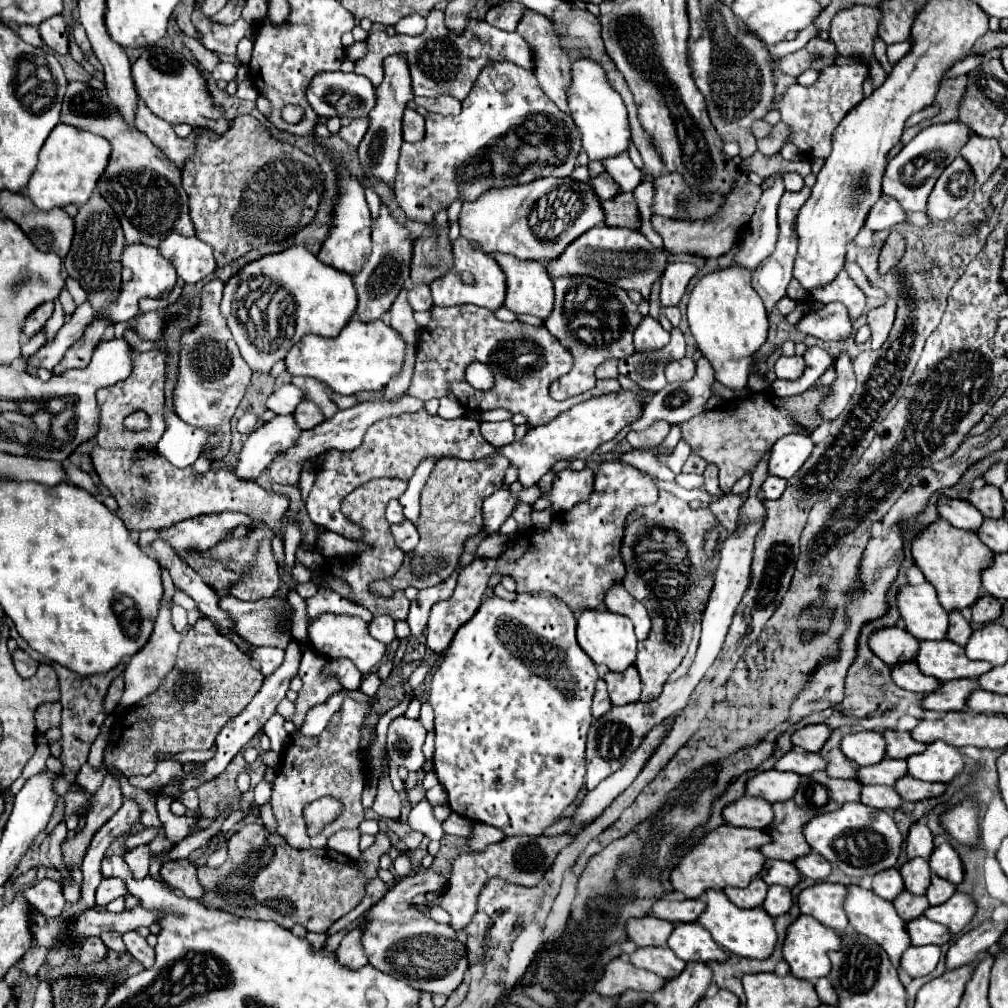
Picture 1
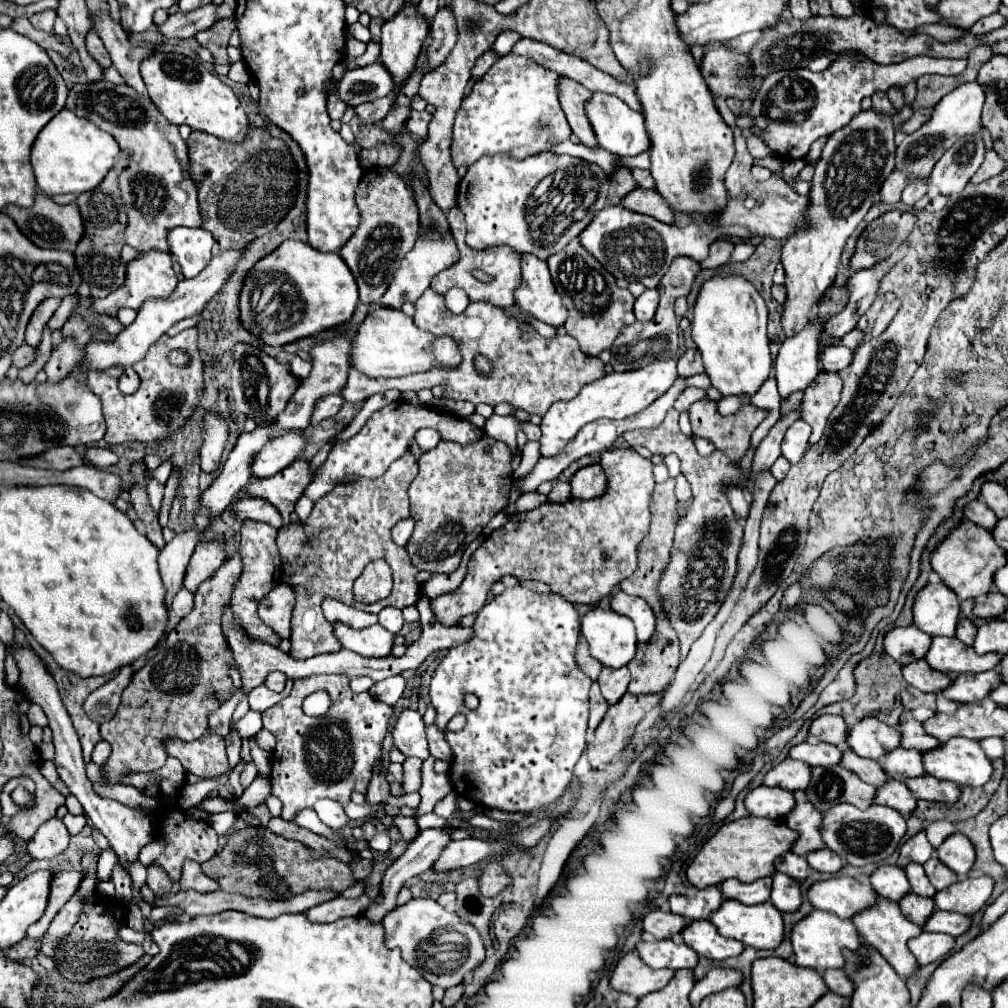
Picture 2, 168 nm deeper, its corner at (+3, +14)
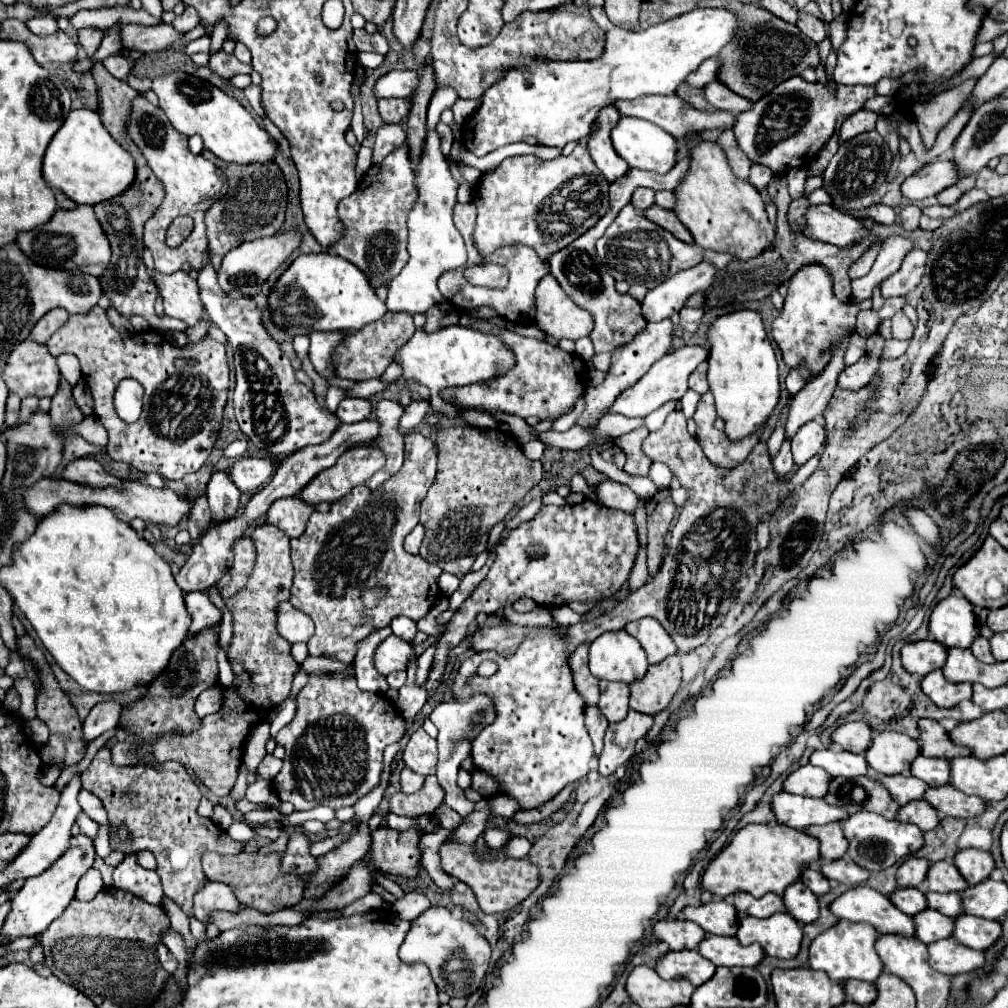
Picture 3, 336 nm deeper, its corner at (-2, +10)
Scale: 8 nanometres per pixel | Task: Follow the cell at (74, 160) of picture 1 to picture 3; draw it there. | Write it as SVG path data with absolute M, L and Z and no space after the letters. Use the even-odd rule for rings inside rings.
M72 110L54 134L44 156L44 180L62 190L76 204L94 206L104 200L112 200L124 194L136 178L136 164L128 150L124 150L102 126L98 112Z

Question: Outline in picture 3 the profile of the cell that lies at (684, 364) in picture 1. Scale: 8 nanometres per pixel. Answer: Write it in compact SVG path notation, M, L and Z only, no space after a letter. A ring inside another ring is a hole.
M702 362L702 364L692 372L692 376L690 376L690 388L692 388L694 392L698 392L698 394L706 394L706 392L708 392L706 370L708 370L708 366L706 366L706 362Z

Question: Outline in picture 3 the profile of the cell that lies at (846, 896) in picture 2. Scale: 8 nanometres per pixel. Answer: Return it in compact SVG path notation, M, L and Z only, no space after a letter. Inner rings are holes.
M856 886L844 892L830 906L832 914L852 922L868 922L882 934L900 934L914 938L916 928L912 916L900 912L884 894L870 886Z

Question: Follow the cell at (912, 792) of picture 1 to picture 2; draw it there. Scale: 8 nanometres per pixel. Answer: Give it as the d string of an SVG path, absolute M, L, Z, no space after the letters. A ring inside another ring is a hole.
M919 776L919 778L907 778L907 788L913 792L915 798L933 800L933 802L955 802L959 798L959 786L955 786L949 780L939 780L935 776Z

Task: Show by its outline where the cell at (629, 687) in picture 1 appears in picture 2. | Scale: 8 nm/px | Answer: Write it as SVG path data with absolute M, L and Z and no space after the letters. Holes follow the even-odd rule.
M627 666L623 668L603 668L599 674L599 686L603 692L603 698L609 704L615 704L617 700L621 700L621 696L627 692L631 680L631 672Z

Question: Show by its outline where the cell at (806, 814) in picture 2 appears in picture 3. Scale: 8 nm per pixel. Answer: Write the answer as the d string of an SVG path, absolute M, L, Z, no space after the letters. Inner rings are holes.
M824 824L824 826L810 826L806 830L810 836L816 836L820 840L820 854L824 862L838 860L848 850L848 840L842 832L840 824Z

